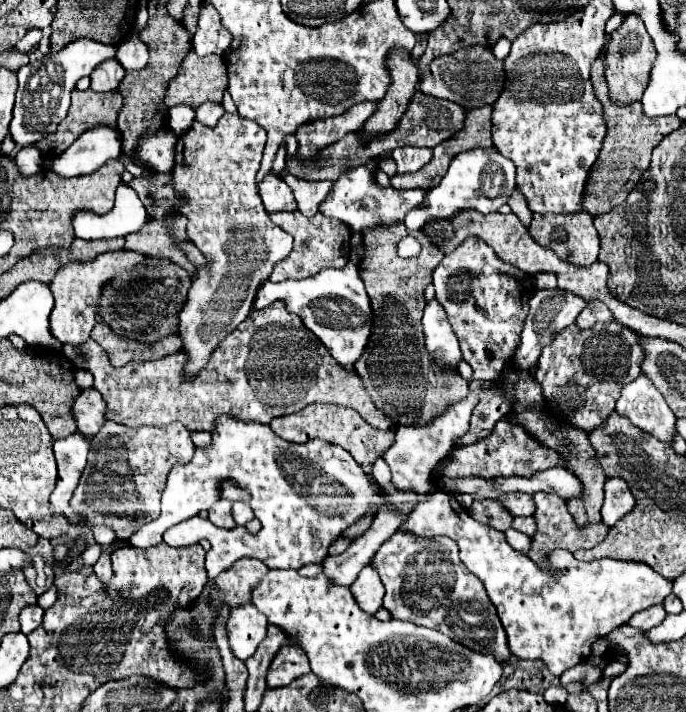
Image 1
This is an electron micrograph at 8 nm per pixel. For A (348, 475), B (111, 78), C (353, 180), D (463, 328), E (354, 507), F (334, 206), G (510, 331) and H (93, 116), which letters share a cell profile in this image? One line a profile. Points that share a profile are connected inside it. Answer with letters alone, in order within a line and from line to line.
A E
B
C F
D G
H

